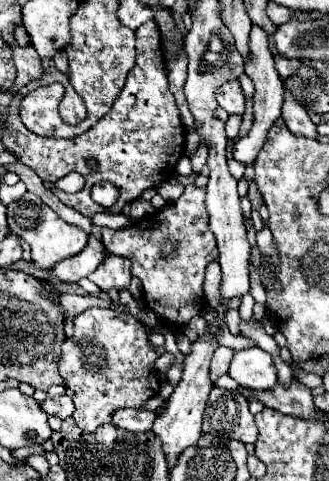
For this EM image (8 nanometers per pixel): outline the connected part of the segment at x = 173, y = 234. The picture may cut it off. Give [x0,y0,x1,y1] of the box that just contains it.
[103,185,219,327]

